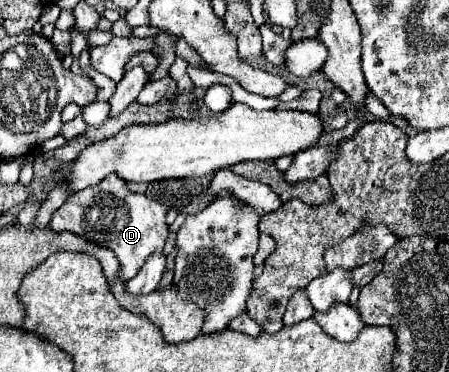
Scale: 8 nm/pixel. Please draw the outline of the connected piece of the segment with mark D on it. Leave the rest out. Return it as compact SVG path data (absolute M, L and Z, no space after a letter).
M109 174L99 184L71 194L53 214L49 228L53 232L73 232L93 244L113 250L119 260L121 280L131 280L149 256L163 250L169 234L165 216L167 208L161 202L147 198L145 194L131 192L125 180L121 180L117 174Z

